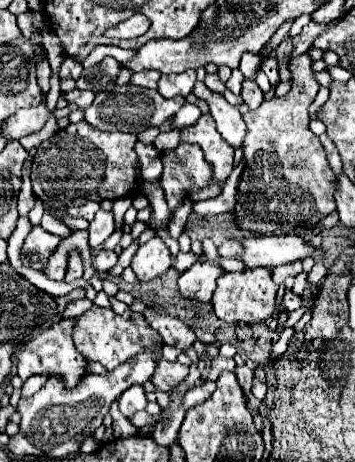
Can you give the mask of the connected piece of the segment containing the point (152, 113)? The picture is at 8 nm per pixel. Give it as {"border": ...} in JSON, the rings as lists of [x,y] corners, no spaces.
{"border":[[[125,84],[125,86],[115,86],[111,92],[107,94],[97,94],[93,104],[85,110],[85,120],[99,128],[99,130],[107,130],[107,132],[143,132],[149,126],[161,126],[163,120],[167,120],[169,116],[173,116],[181,106],[185,104],[185,98],[163,98],[157,90],[149,90],[143,86],[135,86],[135,84]]]}

